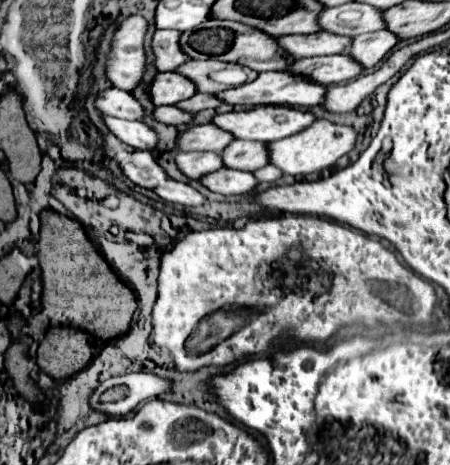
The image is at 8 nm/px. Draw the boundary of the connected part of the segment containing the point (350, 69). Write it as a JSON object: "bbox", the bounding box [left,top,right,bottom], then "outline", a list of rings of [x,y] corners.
{"bbox":[290,54,364,84],"outline":[[[336,54],[336,56],[318,56],[318,58],[300,58],[290,72],[300,72],[318,84],[340,84],[358,78],[364,72],[364,66],[354,60],[350,54]]]}

